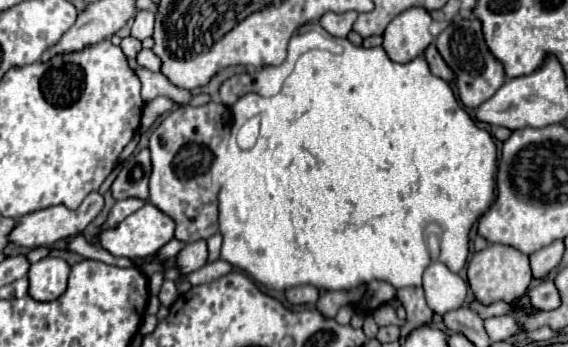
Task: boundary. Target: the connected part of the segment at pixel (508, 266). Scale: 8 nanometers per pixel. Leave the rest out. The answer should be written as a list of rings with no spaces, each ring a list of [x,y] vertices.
[[[489,245],[487,249],[473,255],[467,269],[467,277],[471,291],[481,303],[493,303],[493,301],[509,303],[515,297],[521,297],[531,283],[529,257],[509,245]]]

